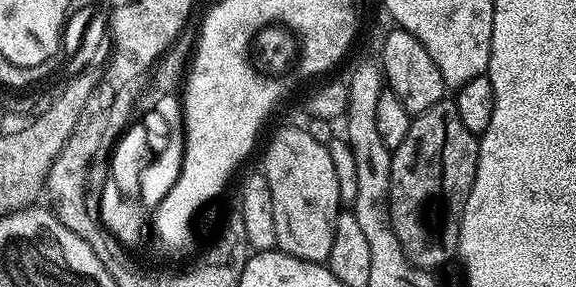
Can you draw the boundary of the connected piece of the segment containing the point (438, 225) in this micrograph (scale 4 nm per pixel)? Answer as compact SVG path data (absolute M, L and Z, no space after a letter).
M451 97L437 101L437 105L425 109L425 113L414 116L409 125L409 133L405 133L405 141L393 148L391 188L387 194L391 208L391 224L401 241L403 251L416 267L436 269L435 267L449 262L451 258L456 258L461 217L465 201L469 201L469 189L473 189L478 160L479 139L469 133L469 129L465 129L461 113L457 113L457 105Z

